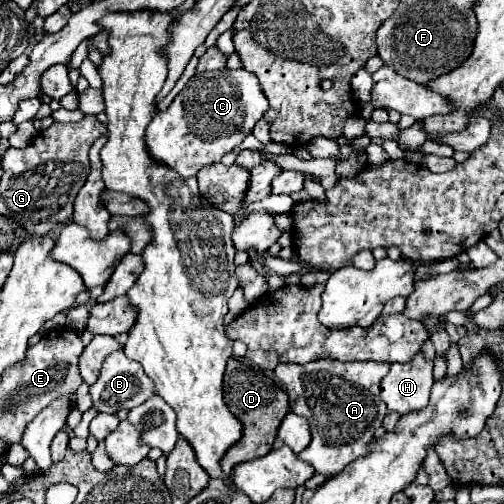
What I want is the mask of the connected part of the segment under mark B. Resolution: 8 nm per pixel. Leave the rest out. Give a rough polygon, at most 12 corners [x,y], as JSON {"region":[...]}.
{"region":[[115,351],[89,397],[99,413],[137,407],[155,395],[141,363]]}

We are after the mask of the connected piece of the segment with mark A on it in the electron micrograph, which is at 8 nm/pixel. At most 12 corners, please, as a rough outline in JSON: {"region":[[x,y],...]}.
{"region":[[279,363],[313,441],[299,455],[333,477],[367,453],[389,365]]}

